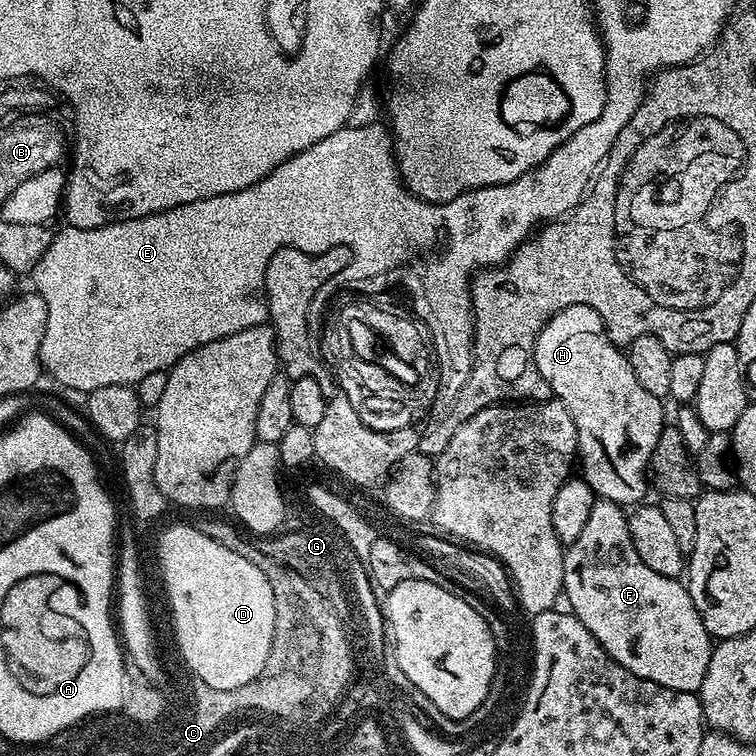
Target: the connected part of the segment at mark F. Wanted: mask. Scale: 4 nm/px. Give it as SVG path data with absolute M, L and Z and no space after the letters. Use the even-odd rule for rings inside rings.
M597 499L596 504L590 510L590 518L586 521L586 527L582 530L582 535L578 537L578 542L567 545L564 554L564 591L571 599L573 616L578 618L578 622L582 622L582 626L586 626L586 630L590 630L590 634L594 634L594 638L606 650L606 654L610 654L610 658L614 658L614 662L621 664L630 674L670 690L699 693L702 678L706 678L706 666L710 666L710 654L714 647L713 637L708 635L706 626L702 626L702 618L698 618L698 610L694 610L694 602L690 598L687 587L677 577L663 576L658 574L658 570L650 570L650 566L646 566L646 562L638 558L638 550L634 550L634 542L630 538L628 517L629 513L621 505L612 500Z

